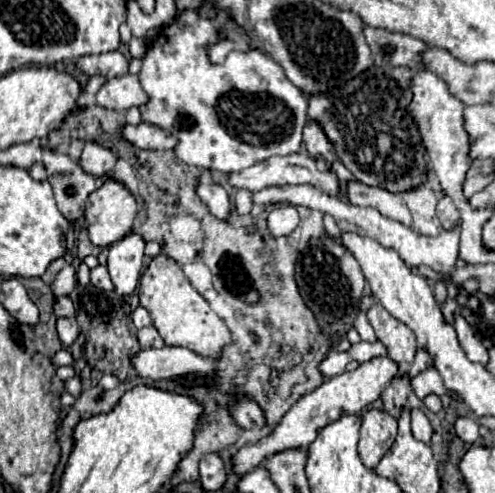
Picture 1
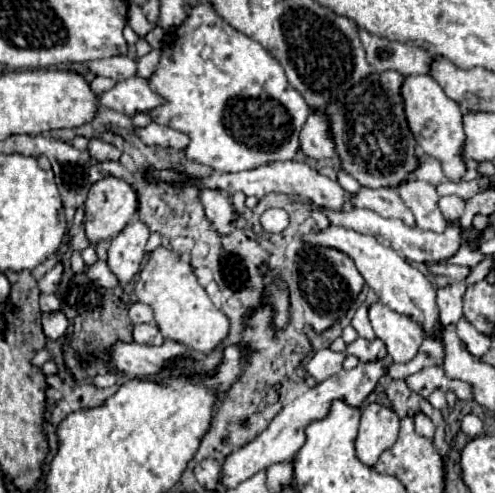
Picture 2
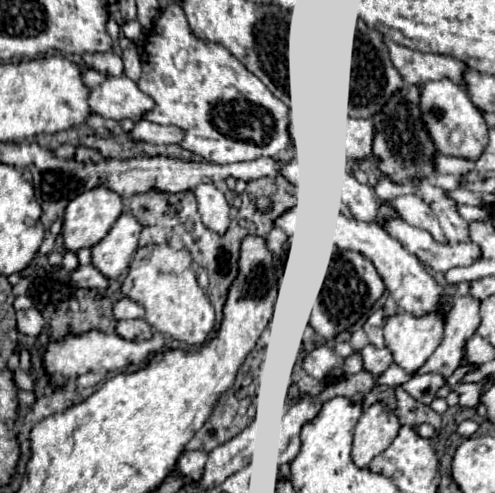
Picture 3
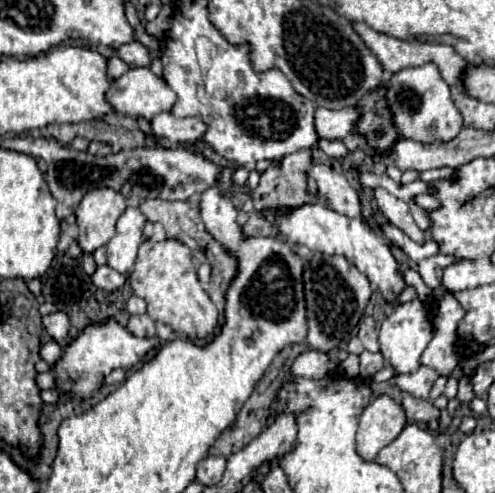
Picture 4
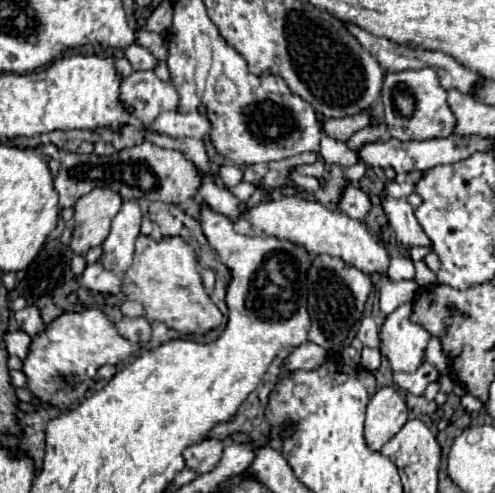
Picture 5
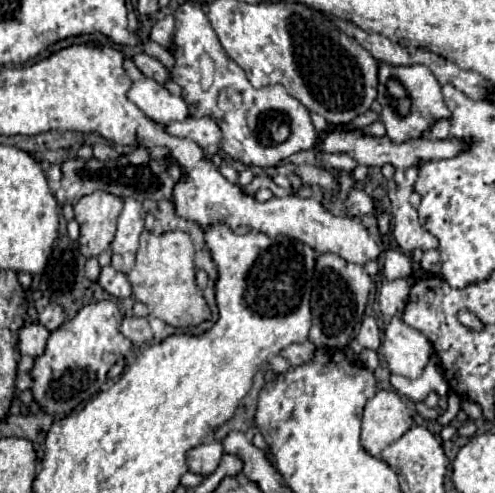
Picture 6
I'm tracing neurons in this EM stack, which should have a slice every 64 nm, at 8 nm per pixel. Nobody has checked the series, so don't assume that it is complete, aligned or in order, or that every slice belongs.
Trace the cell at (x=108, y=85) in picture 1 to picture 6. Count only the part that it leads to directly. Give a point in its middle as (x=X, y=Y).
(x=162, y=107)

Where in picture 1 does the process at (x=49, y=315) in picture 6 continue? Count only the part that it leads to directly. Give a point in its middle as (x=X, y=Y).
(x=68, y=329)

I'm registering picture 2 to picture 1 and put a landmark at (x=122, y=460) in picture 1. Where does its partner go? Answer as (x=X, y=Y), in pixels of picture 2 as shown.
(x=118, y=461)

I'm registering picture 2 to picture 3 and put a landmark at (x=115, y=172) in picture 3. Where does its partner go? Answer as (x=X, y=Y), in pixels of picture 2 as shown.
(x=128, y=169)

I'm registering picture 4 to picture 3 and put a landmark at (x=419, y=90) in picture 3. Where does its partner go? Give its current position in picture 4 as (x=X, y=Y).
(x=399, y=79)

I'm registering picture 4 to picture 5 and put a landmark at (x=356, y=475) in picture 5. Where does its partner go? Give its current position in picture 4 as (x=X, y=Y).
(x=349, y=482)

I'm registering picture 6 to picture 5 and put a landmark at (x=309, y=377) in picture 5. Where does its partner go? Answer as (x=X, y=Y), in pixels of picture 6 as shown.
(x=304, y=377)

